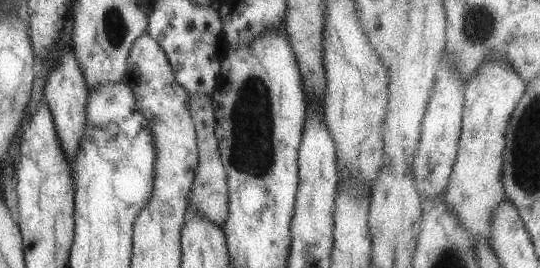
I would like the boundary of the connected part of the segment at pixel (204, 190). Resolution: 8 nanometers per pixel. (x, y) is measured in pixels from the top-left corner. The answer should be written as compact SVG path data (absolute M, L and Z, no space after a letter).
M190 96L189 110L195 127L197 143L197 166L187 205L194 208L201 216L209 219L213 224L222 227L227 216L227 175L224 171L218 151L218 140L214 131L214 108L211 106L210 96Z

